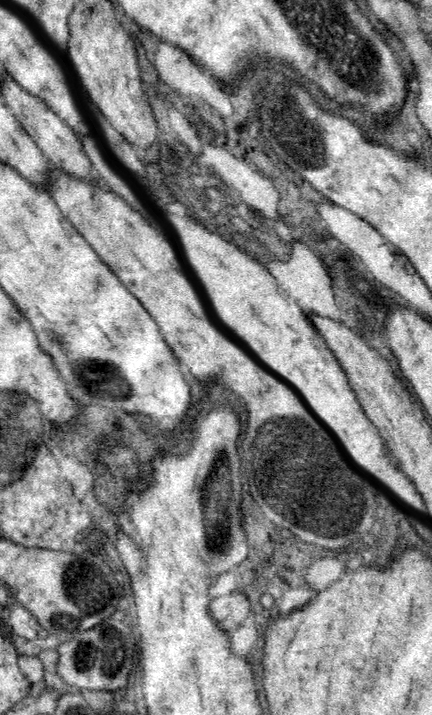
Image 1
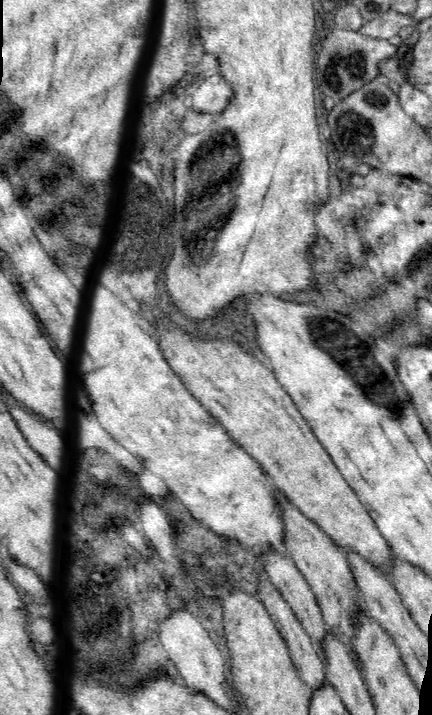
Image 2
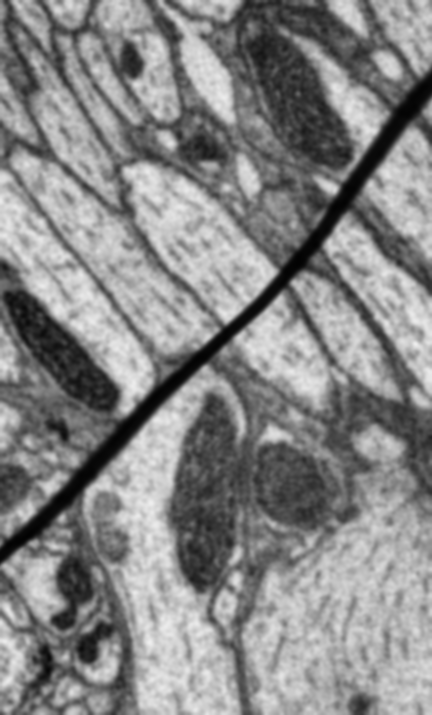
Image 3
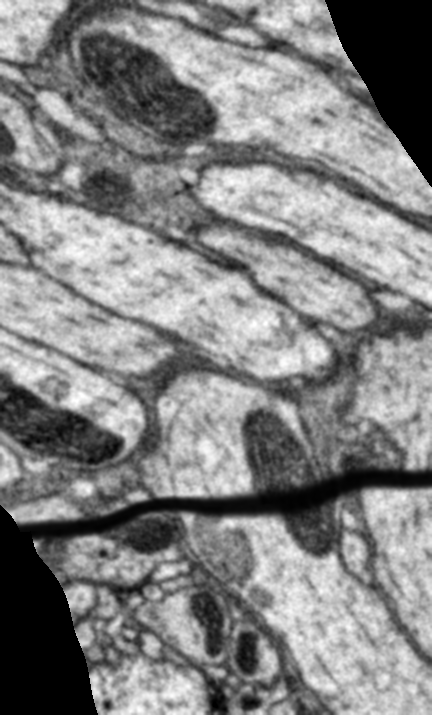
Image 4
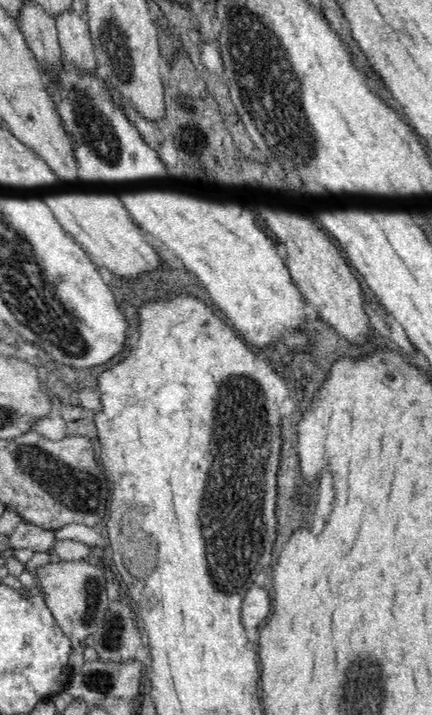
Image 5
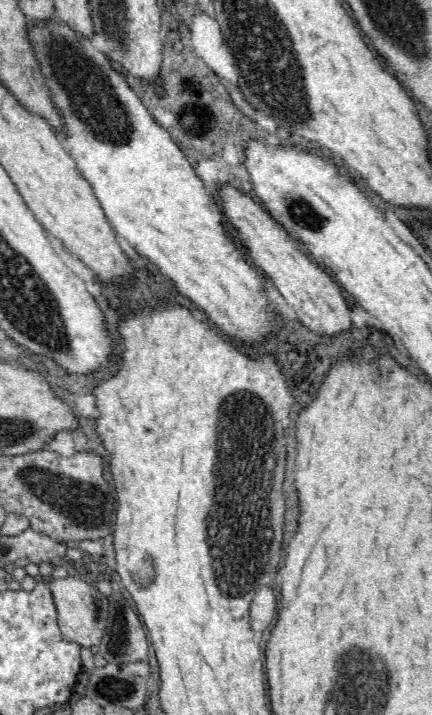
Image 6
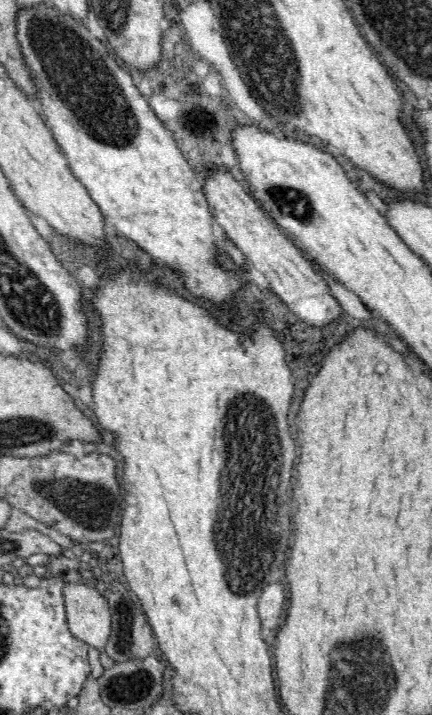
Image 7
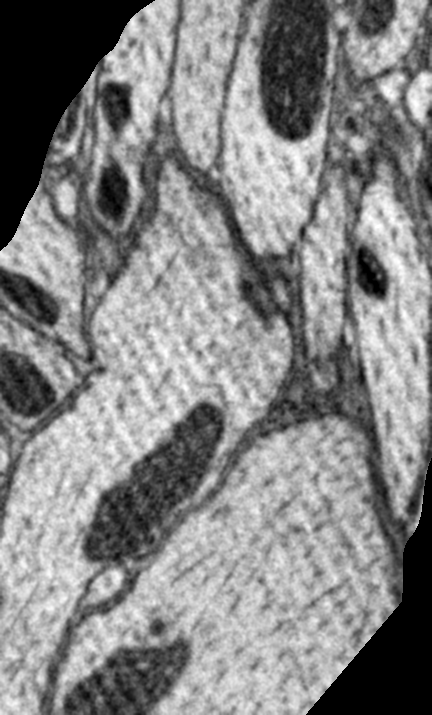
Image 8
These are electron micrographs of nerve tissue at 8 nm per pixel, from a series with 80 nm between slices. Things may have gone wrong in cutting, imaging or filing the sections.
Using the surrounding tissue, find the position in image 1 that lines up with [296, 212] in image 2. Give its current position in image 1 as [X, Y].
[142, 496]

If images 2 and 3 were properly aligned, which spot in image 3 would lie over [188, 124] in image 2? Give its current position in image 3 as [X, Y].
[230, 578]

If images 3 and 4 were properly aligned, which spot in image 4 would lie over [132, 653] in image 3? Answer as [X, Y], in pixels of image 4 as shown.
[285, 652]

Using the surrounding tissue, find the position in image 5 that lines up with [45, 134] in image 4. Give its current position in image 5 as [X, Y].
[166, 88]

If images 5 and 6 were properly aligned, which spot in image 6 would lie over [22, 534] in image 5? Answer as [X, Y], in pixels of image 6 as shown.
[21, 545]

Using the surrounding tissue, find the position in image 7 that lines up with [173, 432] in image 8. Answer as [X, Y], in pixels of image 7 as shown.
[231, 442]

